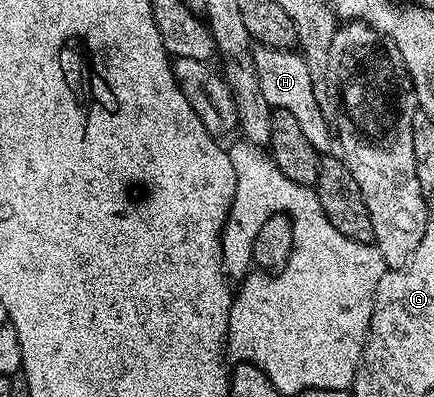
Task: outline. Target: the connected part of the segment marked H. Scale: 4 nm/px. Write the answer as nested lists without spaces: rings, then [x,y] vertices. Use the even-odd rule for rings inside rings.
[[[263,45],[255,48],[255,61],[258,77],[258,85],[261,86],[262,94],[266,97],[272,109],[286,109],[298,120],[298,126],[306,141],[314,145],[321,156],[333,154],[334,151],[334,127],[331,122],[324,120],[324,111],[316,100],[316,91],[312,88],[314,73],[308,68],[303,54],[295,53],[290,49],[278,47],[265,47]]]

